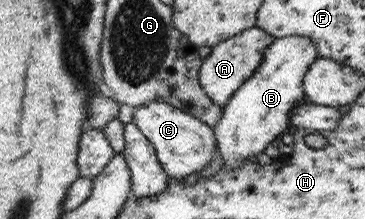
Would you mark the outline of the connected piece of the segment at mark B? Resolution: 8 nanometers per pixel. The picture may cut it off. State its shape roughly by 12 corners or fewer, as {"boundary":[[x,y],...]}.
{"boundary":[[274,38],[212,126],[222,166],[278,143],[311,38]]}

